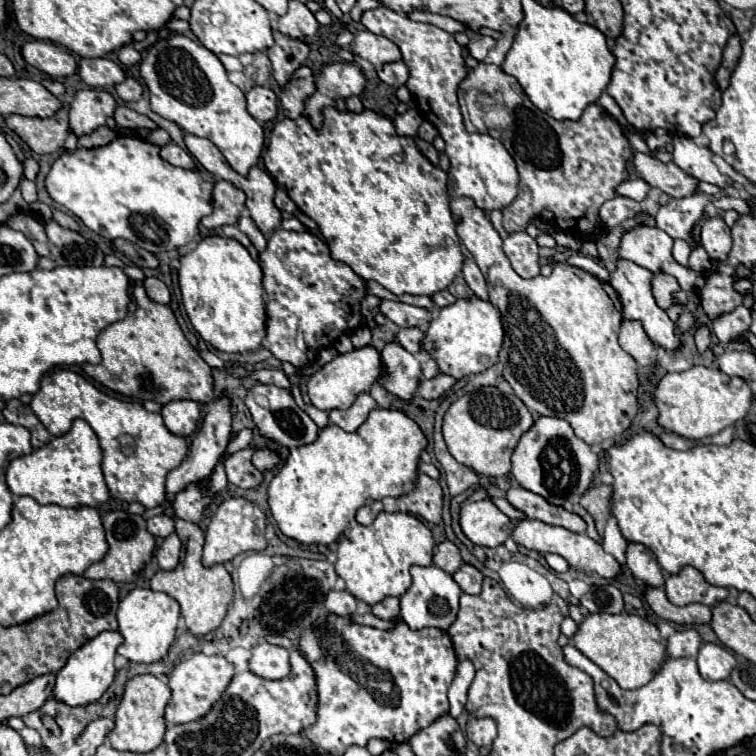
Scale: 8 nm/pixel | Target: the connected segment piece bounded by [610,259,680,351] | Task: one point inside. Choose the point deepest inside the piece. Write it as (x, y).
(632, 282)

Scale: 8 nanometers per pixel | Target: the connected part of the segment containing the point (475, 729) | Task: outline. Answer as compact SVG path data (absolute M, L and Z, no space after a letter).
M468 717L466 723L466 737L478 745L478 747L490 747L494 737L496 737L496 723L492 719L476 719Z

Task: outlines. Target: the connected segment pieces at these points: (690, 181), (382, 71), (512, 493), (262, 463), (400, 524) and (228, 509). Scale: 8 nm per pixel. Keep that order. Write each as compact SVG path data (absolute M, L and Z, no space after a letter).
M634 153L632 163L642 181L670 197L688 197L696 189L696 179L674 163L662 163L646 153Z
M400 61L386 63L378 69L378 77L390 87L400 87L408 81L408 67L404 67L404 63Z
M522 487L508 489L506 499L516 509L524 511L528 515L528 519L538 519L548 525L558 525L558 527L564 527L574 533L586 533L586 521L580 515L576 515L574 511L568 511L564 507L556 507L556 505L548 503L542 495L536 495L528 489L522 489Z
M262 447L262 449L258 449L258 451L252 455L252 463L254 463L254 467L256 467L258 471L266 473L266 471L274 469L274 467L280 463L280 455L278 455L276 451L268 449L268 447Z
M382 511L372 525L352 525L338 539L336 573L346 581L346 589L368 605L382 601L388 595L400 597L412 585L408 569L412 565L432 565L434 539L432 531L414 515Z
M230 497L222 501L206 529L202 563L210 567L216 563L226 563L244 551L264 551L268 545L264 539L264 529L266 529L266 517L258 511L258 507L252 501L244 497Z

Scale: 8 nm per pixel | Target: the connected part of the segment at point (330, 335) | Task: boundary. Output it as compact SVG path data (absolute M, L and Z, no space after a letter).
M276 229L270 239L268 247L260 253L260 267L262 267L262 287L266 291L266 337L264 347L280 361L288 361L294 367L312 365L322 349L334 347L338 335L352 333L364 325L364 317L360 311L360 301L368 295L366 281L354 275L346 263L334 261L330 257L328 245L308 233L308 231L286 231Z

